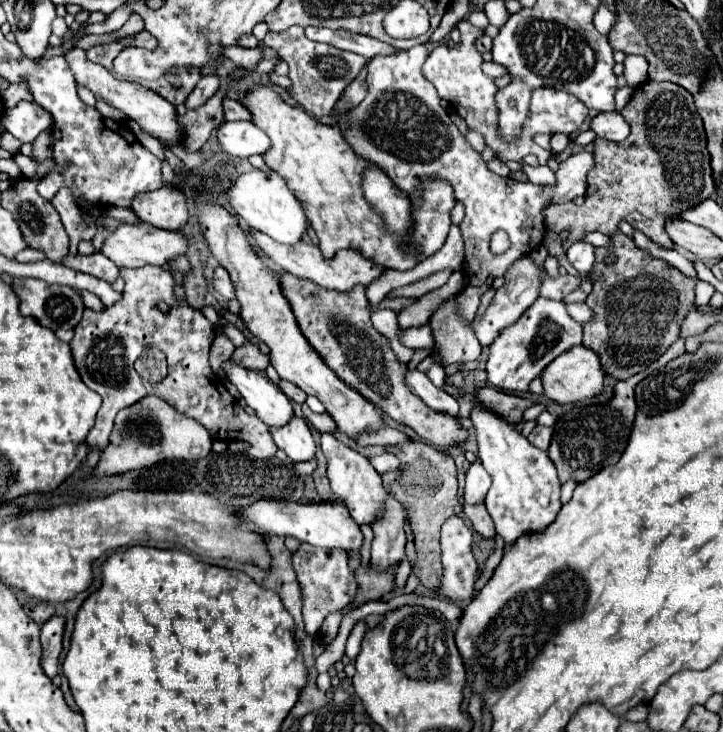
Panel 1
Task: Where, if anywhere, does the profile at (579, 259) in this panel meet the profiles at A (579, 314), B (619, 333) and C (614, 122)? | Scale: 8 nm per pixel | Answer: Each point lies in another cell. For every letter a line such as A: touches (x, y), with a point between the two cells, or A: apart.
A: apart
B: touches (593, 262)
C: apart

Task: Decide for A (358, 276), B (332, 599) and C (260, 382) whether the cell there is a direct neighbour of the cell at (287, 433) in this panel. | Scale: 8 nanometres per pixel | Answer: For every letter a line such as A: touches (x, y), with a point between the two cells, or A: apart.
A: apart
B: apart
C: touches (283, 426)

